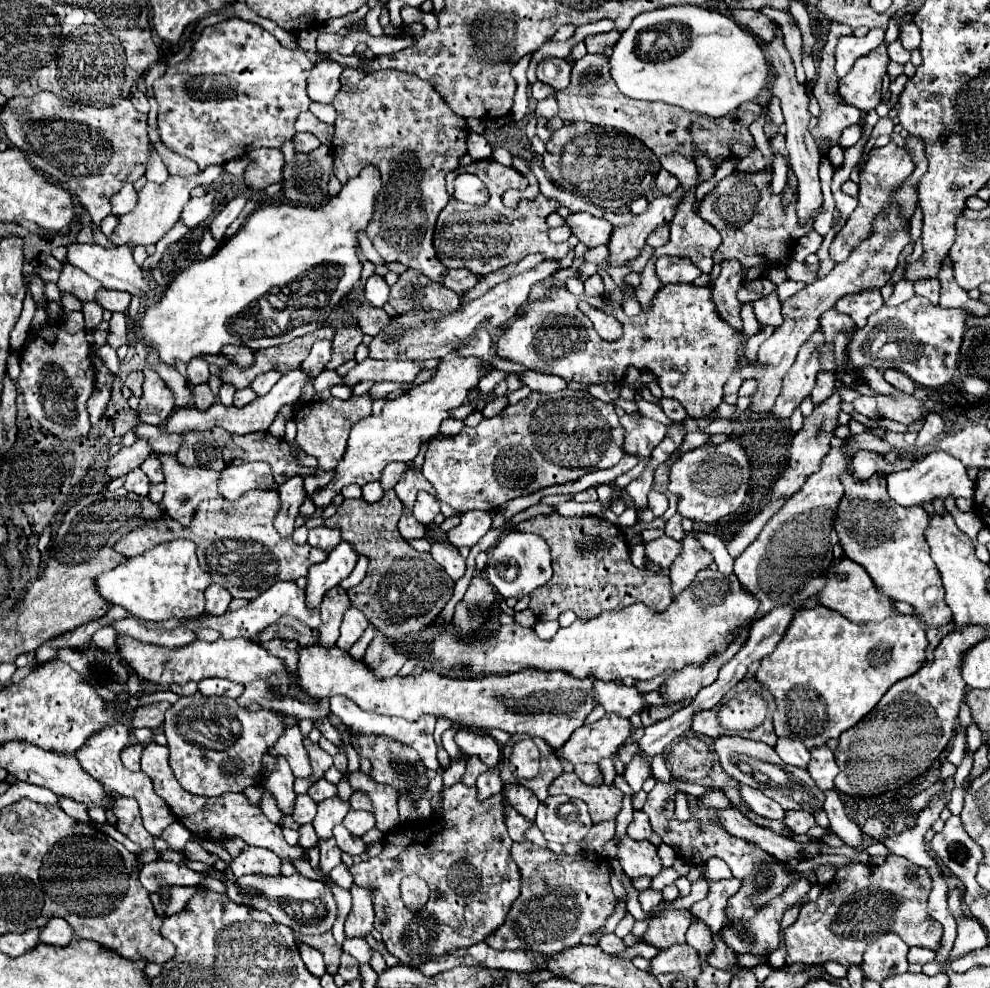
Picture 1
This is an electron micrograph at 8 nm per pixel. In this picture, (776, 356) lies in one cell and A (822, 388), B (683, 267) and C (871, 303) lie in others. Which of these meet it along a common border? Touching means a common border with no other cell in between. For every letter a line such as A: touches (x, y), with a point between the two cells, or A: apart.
A: apart
B: apart
C: touches (854, 293)

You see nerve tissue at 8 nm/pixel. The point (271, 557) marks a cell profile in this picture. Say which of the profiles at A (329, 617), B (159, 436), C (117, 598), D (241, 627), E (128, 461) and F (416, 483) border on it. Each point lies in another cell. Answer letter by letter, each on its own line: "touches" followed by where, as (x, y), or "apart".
A: apart
B: apart
C: touches (186, 539)
D: touches (272, 586)
E: apart
F: apart

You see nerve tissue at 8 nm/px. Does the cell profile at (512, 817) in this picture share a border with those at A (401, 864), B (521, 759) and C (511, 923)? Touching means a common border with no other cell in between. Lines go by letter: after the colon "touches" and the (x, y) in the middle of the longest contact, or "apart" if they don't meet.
A: touches (505, 824)
B: apart
C: touches (522, 842)

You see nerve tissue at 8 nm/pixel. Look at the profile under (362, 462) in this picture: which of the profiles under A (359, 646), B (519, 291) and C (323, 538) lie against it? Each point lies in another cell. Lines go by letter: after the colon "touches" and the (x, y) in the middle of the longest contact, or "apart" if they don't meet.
A: apart
B: touches (469, 355)
C: apart

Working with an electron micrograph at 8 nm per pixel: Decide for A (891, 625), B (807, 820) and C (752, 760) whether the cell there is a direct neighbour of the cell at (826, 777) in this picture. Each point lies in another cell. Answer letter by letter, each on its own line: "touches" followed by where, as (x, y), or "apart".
A: touches (817, 746)
B: apart
C: touches (814, 781)

